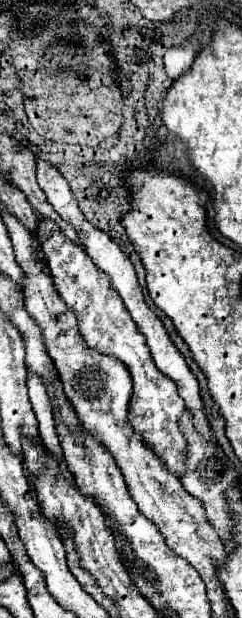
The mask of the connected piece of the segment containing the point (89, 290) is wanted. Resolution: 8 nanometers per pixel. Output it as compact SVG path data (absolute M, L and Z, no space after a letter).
M42 219L40 233L48 233L48 237L42 243L46 263L50 267L50 275L54 279L60 297L76 315L78 331L84 343L90 349L96 349L104 355L122 361L132 375L134 389L128 405L130 427L134 429L134 433L142 437L142 443L152 449L152 453L162 461L162 465L172 475L176 475L178 479L184 477L184 473L188 473L188 465L186 465L188 445L186 445L186 437L180 433L178 427L178 419L184 413L184 403L180 401L176 385L168 381L168 377L160 375L156 365L152 365L152 357L148 353L144 335L138 333L120 295L110 287L106 273L92 263L92 259L84 253L84 249L78 249L74 243L70 243L52 221Z

